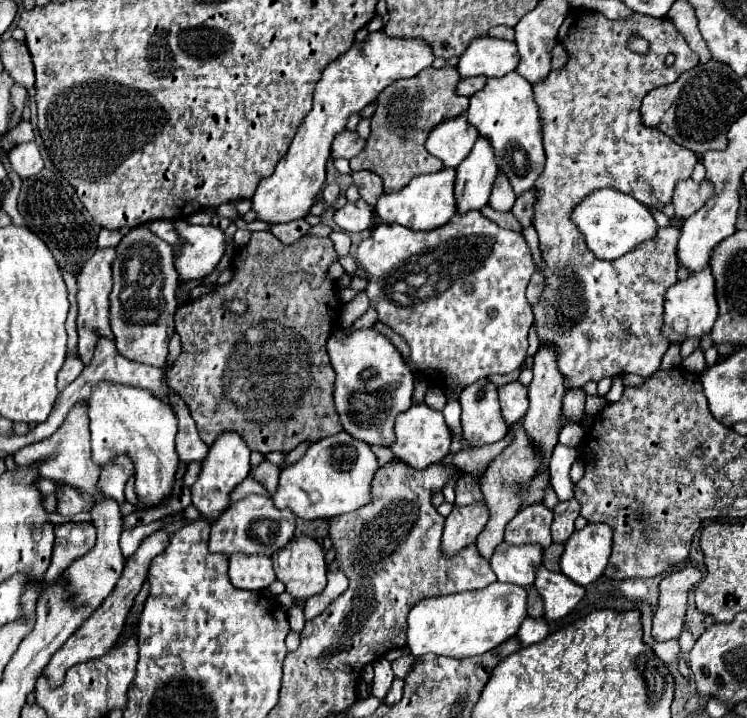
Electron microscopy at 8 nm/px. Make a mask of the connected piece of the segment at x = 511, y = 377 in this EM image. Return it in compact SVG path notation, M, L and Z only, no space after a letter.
M517 369L514 372L511 372L510 374L494 374L492 376L488 376L487 378L499 389L500 387L504 386L504 384L508 384L510 382L513 382L514 380L517 380L519 378L520 372L521 370Z

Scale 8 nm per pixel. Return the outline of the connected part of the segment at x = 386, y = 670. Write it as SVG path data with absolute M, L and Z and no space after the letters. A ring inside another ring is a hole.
M380 658L374 662L374 680L372 680L372 696L376 698L384 698L390 684L394 680L394 674L392 674L392 668L390 668L390 662L386 658Z

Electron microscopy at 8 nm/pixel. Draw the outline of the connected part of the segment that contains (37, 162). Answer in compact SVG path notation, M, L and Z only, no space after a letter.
M26 142L26 144L18 144L8 152L8 160L12 170L24 180L30 176L36 176L42 168L42 156L38 152L38 146L34 142Z

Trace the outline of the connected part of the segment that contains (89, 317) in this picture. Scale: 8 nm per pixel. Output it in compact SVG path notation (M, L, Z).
M114 248L108 250L96 250L96 254L82 266L80 274L76 276L78 292L76 292L76 302L78 302L78 354L84 366L92 360L96 338L106 336L114 340L112 330L110 330L110 318L108 318L108 294L112 288L112 258L114 258Z

